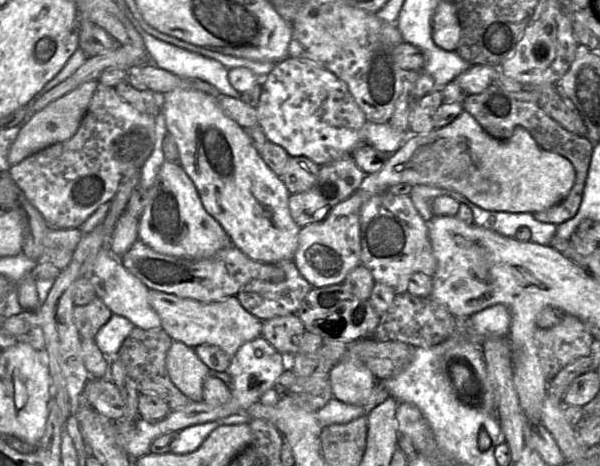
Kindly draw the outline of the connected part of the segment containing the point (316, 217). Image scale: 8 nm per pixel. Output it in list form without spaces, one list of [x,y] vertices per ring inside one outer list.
[[[350,156],[320,166],[318,180],[311,189],[290,194],[288,205],[292,219],[300,228],[321,221],[335,205],[348,199],[361,186],[366,175]]]

